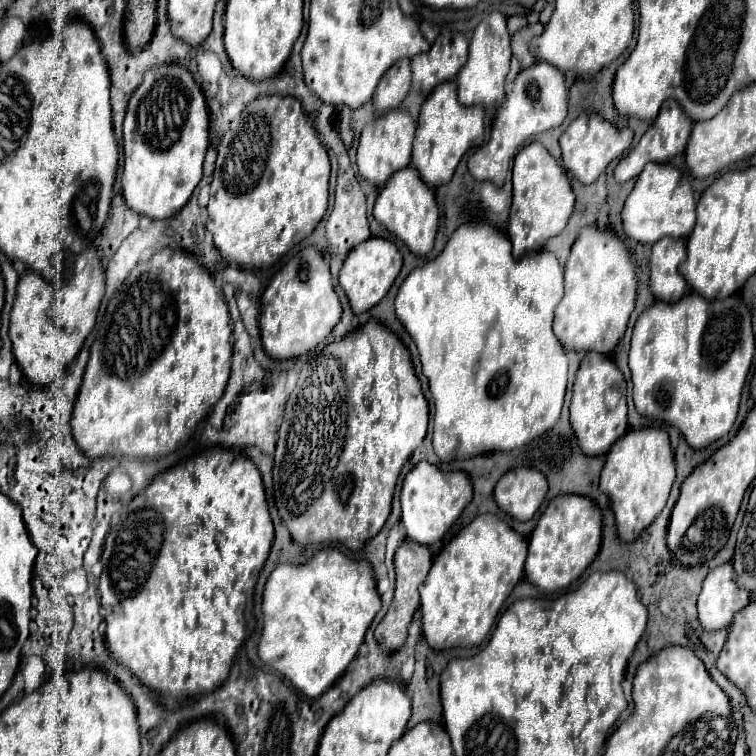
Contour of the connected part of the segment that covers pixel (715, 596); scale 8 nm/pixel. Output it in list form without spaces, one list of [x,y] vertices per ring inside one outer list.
[[[726,562],[714,568],[704,580],[698,598],[698,620],[704,630],[728,628],[734,620],[734,614],[748,606],[748,602],[750,592],[736,584],[732,564]]]

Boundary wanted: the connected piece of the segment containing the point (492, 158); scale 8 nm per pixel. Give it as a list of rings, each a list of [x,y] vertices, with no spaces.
[[[536,62],[530,68],[524,68],[496,112],[490,140],[484,146],[476,148],[468,158],[470,174],[476,180],[488,180],[496,186],[502,186],[508,174],[510,158],[514,158],[520,144],[524,146],[528,138],[560,126],[562,120],[566,118],[566,102],[568,102],[566,80],[556,66],[550,66],[548,62]]]

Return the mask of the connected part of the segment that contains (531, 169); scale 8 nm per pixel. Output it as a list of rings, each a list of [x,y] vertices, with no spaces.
[[[532,142],[516,154],[512,182],[514,198],[508,218],[508,238],[512,242],[514,258],[520,258],[526,252],[542,250],[550,238],[566,228],[574,212],[574,192],[564,168],[540,142]]]

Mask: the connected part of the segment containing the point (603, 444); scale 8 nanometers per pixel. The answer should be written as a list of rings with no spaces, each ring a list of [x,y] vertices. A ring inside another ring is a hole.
[[[588,352],[580,362],[570,402],[570,424],[586,456],[600,456],[626,434],[626,382],[618,366],[604,354]]]

